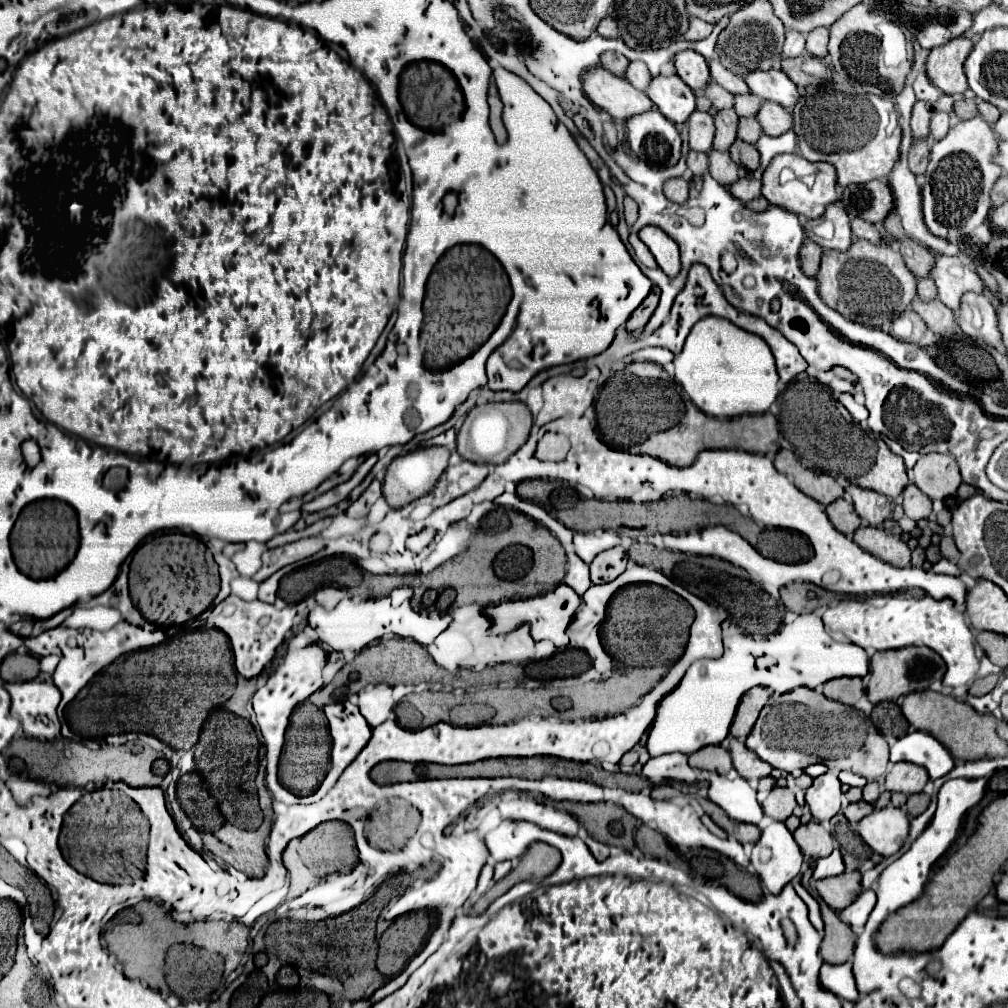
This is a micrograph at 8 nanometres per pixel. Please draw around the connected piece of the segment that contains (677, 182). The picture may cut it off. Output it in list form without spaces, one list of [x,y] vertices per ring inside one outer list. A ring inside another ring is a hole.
[[[682,177],[668,179],[668,181],[664,183],[664,195],[666,195],[670,201],[674,201],[674,203],[686,203],[688,197],[690,197],[688,191],[690,191],[688,181],[682,179]]]

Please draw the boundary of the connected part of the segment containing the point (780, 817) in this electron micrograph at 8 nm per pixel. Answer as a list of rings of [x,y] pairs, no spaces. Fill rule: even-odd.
[[[774,787],[766,797],[766,815],[776,821],[786,821],[796,807],[796,799],[792,791]]]

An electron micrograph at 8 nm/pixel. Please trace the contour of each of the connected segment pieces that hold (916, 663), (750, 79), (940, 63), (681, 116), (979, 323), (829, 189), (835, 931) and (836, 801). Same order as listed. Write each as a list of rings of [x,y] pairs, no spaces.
[[[904,647],[904,649],[896,649],[896,651],[878,651],[870,659],[866,695],[872,703],[896,701],[900,695],[928,689],[934,681],[940,681],[944,677],[944,673],[946,673],[946,665],[944,665],[942,657],[936,655],[928,647]]]
[[[782,69],[754,71],[746,77],[746,83],[754,95],[766,101],[774,101],[782,107],[794,107],[800,99],[798,87],[786,77]]]
[[[956,37],[950,43],[936,47],[928,57],[928,77],[948,95],[962,95],[968,89],[964,61],[972,53],[974,43],[968,37]]]
[[[658,75],[652,79],[646,95],[658,107],[658,111],[676,125],[688,121],[690,113],[696,109],[694,91],[678,75]]]
[[[966,293],[962,297],[958,323],[972,339],[980,339],[990,347],[1002,343],[1002,335],[998,333],[998,313],[992,307],[992,299],[988,295]]]
[[[780,154],[772,159],[772,163],[768,165],[762,177],[762,195],[770,201],[770,205],[792,211],[804,221],[822,217],[822,213],[826,211],[826,205],[836,203],[840,199],[834,165],[809,162],[797,154]]]
[[[821,904],[820,910],[824,921],[824,937],[819,953],[828,963],[846,963],[854,955],[857,937],[828,905]]]
[[[826,771],[824,775],[816,777],[812,787],[806,789],[806,805],[812,811],[812,817],[816,821],[830,821],[838,811],[842,803],[842,783],[838,781],[838,775],[832,771]]]

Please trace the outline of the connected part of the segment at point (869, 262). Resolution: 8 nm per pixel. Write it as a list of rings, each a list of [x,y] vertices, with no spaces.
[[[856,239],[846,253],[824,251],[816,281],[818,293],[828,307],[846,319],[868,327],[888,325],[902,311],[910,309],[918,283],[910,269],[906,269],[906,263],[898,251],[890,245],[872,245],[866,239]]]

